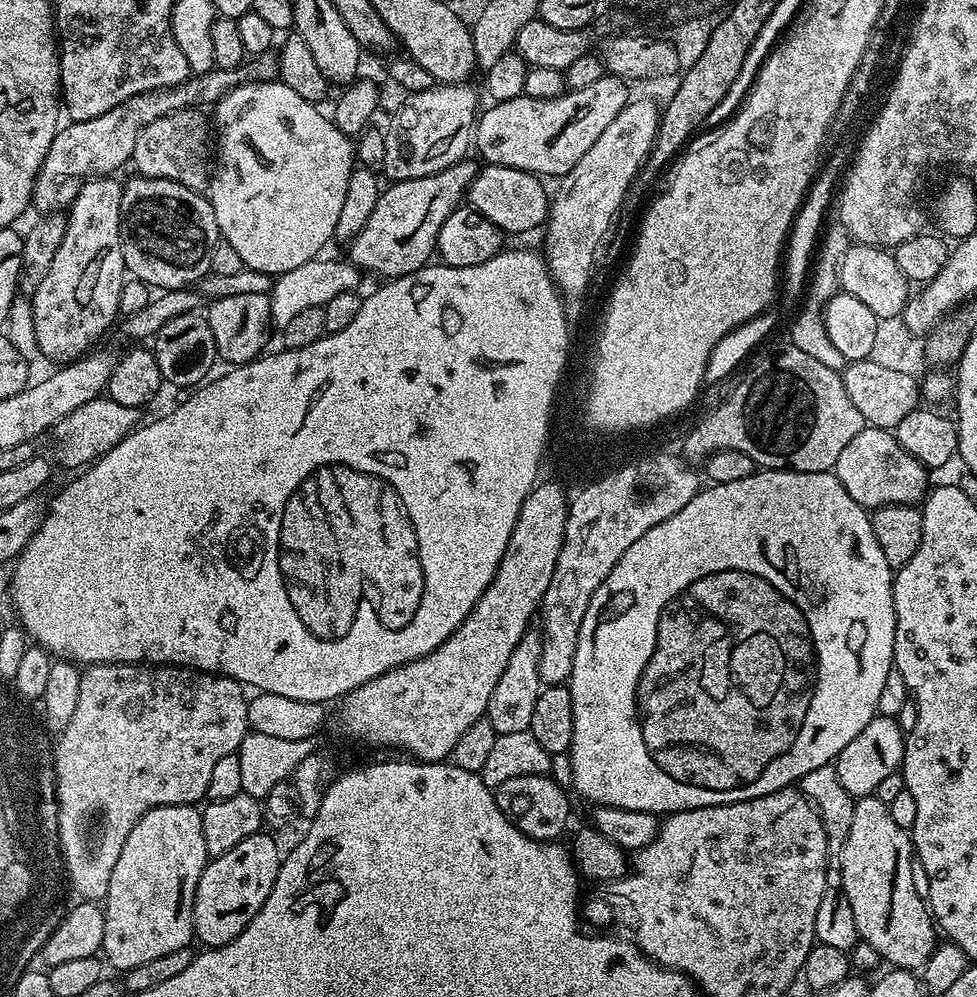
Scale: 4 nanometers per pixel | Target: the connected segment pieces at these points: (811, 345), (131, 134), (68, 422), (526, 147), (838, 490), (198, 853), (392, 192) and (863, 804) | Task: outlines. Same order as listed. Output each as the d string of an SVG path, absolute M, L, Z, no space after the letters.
M834 222L825 229L820 242L820 251L815 259L811 274L808 289L806 292L807 304L802 312L797 316L790 328L791 345L795 348L800 348L806 351L810 357L815 358L818 362L822 362L830 369L843 371L847 365L847 360L844 355L835 349L833 342L830 341L830 336L826 333L823 306L836 292L839 287L839 265L840 258L843 253L849 248L852 243L851 236L845 227L839 222Z
M272 51L252 60L247 59L236 68L212 69L209 72L197 73L187 77L177 85L150 92L139 92L126 102L119 103L113 109L98 115L96 118L71 121L57 131L54 140L47 150L46 158L36 176L35 188L32 192L42 194L42 204L50 212L60 212L58 204L58 184L62 182L78 182L85 178L113 175L114 171L128 164L133 156L134 146L141 130L164 117L168 113L184 108L206 108L215 105L231 89L240 84L256 83L272 80L279 73L279 59Z
M101 395L96 400L86 402L70 414L66 414L54 427L56 434L55 459L65 464L68 468L83 469L91 465L93 460L105 456L122 438L126 438L135 432L141 423L141 409L122 406L121 403L109 399L107 395Z
M606 74L593 82L591 86L582 86L565 91L562 96L554 98L530 98L522 95L509 100L498 100L489 103L489 108L479 113L474 129L474 148L484 155L484 164L501 164L510 166L514 170L526 170L535 172L541 178L559 178L566 175L578 163L578 158L598 142L600 135L605 132L606 126L622 114L622 110L628 105L630 93L629 81L620 76Z
M757 470L750 478L741 478L739 482L726 482L725 484L712 484L701 487L678 514L670 514L666 522L658 522L658 526L650 526L622 558L614 565L614 570L606 574L602 586L594 590L594 598L590 598L590 606L586 606L586 614L582 618L582 630L578 630L578 646L574 650L574 666L566 687L570 690L570 702L574 706L573 714L573 738L571 748L566 753L566 759L572 763L572 784L588 800L593 800L593 805L605 804L611 808L622 810L642 810L643 812L655 812L657 814L671 814L685 812L695 808L709 808L719 804L733 804L743 800L753 800L759 796L765 796L771 792L777 792L783 788L795 785L810 770L818 770L818 766L826 766L833 763L839 752L849 744L852 739L862 734L866 722L878 715L876 707L878 698L882 698L882 686L886 686L886 678L894 665L894 630L896 619L894 618L894 594L892 593L892 581L894 570L890 562L886 562L886 554L882 554L882 546L878 546L878 538L874 538L874 526L869 509L863 508L850 494L846 494L846 486L838 479L835 471L830 472L794 472L791 470Z
M191 804L158 806L142 814L134 830L130 830L130 838L126 838L126 846L122 846L118 862L114 862L114 874L110 874L108 894L102 904L106 922L106 930L102 934L102 956L109 969L120 968L121 973L126 973L153 958L162 958L193 943L194 894L198 878L202 878L202 870L210 859L206 838L202 838L200 813L201 809Z
M465 158L426 178L389 183L381 191L378 206L374 206L374 214L370 214L370 222L366 222L364 229L351 241L351 263L365 273L377 272L384 276L380 278L411 276L419 268L425 267L433 259L442 222L450 218L453 210L461 207L472 179L476 177L477 165L472 165L470 161Z
M875 794L859 797L854 806L854 819L850 825L850 835L846 838L846 846L842 846L842 886L846 890L846 898L850 898L850 910L854 910L854 926L858 926L860 940L869 943L870 946L874 946L874 950L880 955L881 961L892 968L923 969L928 961L932 959L932 952L938 943L938 928L933 921L932 913L925 897L922 895L921 889L920 892L916 889L916 876L918 880L918 872L914 867L914 849L910 832L893 821L893 815L890 814L888 805L882 803Z

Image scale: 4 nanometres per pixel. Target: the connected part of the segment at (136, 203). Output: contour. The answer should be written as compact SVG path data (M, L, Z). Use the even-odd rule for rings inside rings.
M139 174L133 175L133 180L129 184L125 183L122 187L122 198L124 201L120 203L120 249L124 255L124 267L135 279L148 285L152 290L165 290L175 288L188 288L189 286L199 285L203 276L209 275L210 272L210 254L214 250L216 243L222 239L218 230L218 222L214 218L214 210L212 209L212 201L207 195L190 190L186 186L182 186L178 182L170 182L166 178L150 178Z

